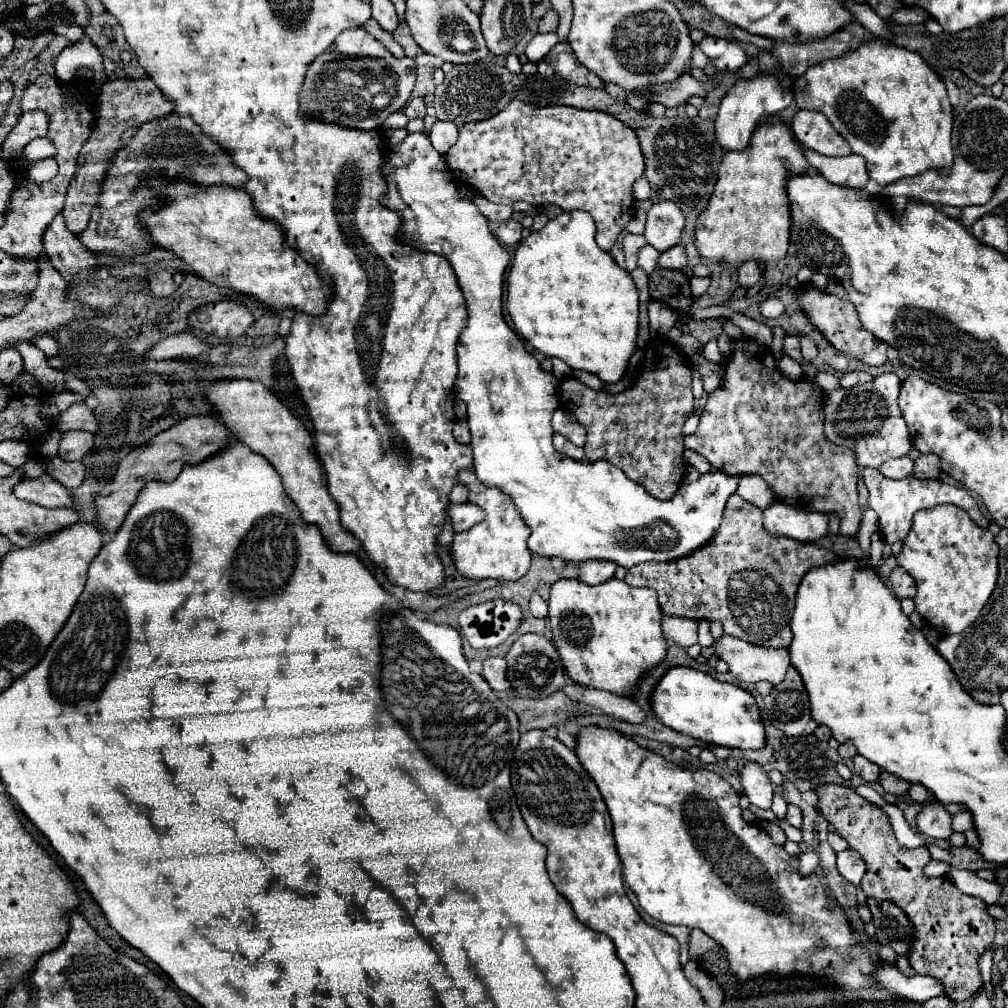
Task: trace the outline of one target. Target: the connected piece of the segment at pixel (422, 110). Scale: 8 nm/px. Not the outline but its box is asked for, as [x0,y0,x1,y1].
[404,98,426,118]

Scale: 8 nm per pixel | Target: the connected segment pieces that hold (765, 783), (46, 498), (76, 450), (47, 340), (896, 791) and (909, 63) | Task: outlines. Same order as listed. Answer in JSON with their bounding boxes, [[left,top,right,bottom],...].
[[740,762,774,810],[14,474,76,508],[58,430,94,460],[32,336,60,356],[880,772,912,798],[794,40,954,186]]

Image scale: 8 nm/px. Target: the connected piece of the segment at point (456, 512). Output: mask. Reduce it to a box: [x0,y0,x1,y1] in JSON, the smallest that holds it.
[448,504,484,532]

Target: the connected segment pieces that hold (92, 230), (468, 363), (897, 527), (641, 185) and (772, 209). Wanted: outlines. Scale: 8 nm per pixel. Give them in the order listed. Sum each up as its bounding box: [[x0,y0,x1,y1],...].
[[78,114,248,256],[380,134,738,568],[862,468,988,544],[634,176,650,202],[696,116,810,266]]

